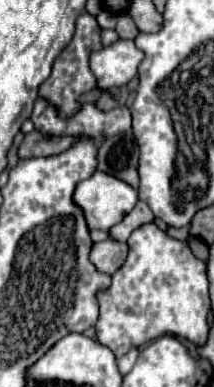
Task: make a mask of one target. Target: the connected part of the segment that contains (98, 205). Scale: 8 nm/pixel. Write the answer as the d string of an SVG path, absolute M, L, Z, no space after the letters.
M97 171L93 177L81 181L75 189L75 201L83 209L91 229L111 229L117 225L139 201L137 189L129 183Z

